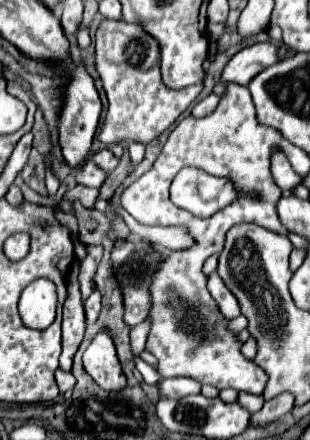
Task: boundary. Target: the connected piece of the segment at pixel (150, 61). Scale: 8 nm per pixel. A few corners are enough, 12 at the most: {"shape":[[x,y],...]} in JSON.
{"shape":[[103,20],[99,140],[151,142],[203,88],[161,82],[157,42]]}

